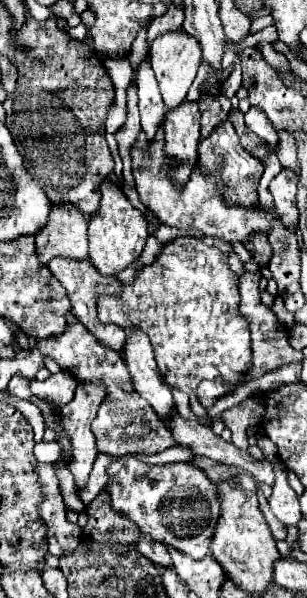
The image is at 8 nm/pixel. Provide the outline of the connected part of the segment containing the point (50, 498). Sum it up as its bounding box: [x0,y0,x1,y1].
[35,464,81,558]

